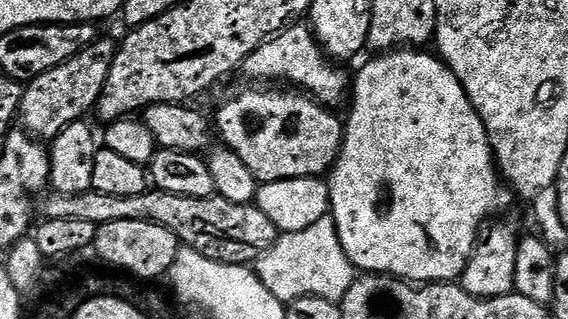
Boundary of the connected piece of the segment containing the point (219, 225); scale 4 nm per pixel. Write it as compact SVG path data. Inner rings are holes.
M149 190L134 194L134 198L117 198L115 194L83 192L82 194L62 194L52 192L42 200L43 215L49 220L70 218L74 222L90 222L94 225L123 220L145 220L174 233L183 246L193 248L214 262L252 266L281 235L279 230L262 214L255 203L239 204L226 202L221 196L210 198L186 198L182 194L170 194L159 190Z

